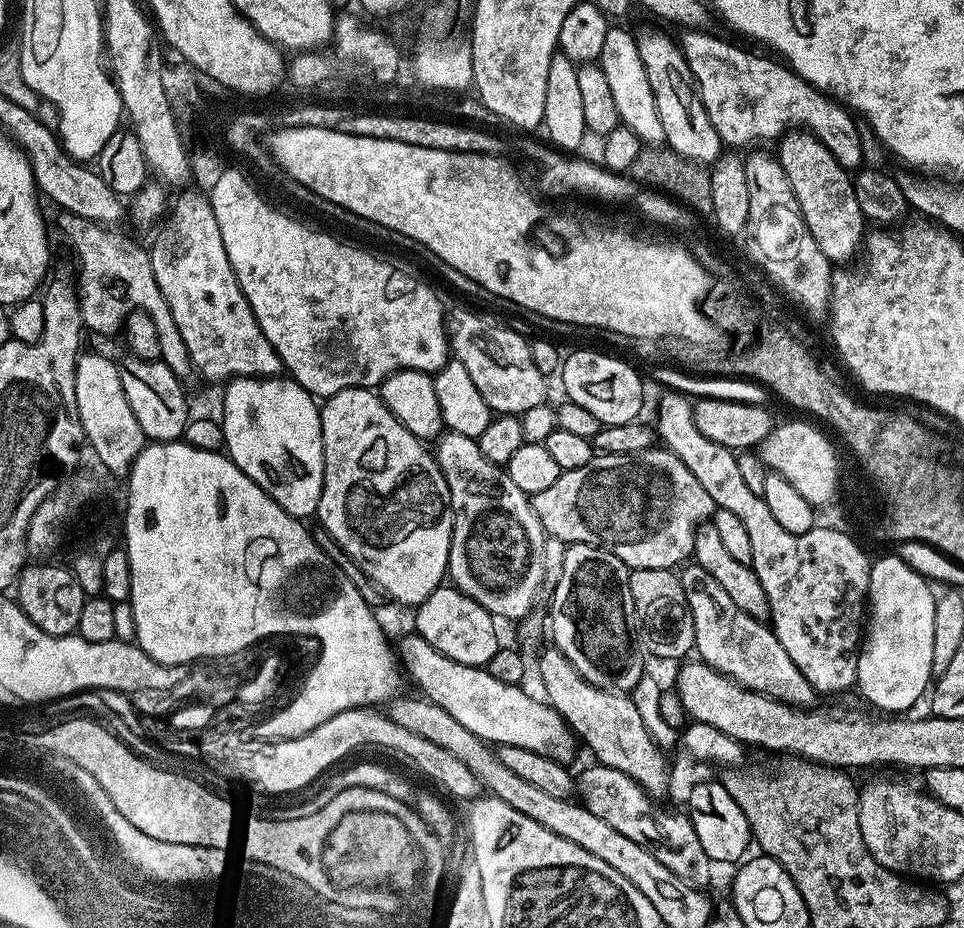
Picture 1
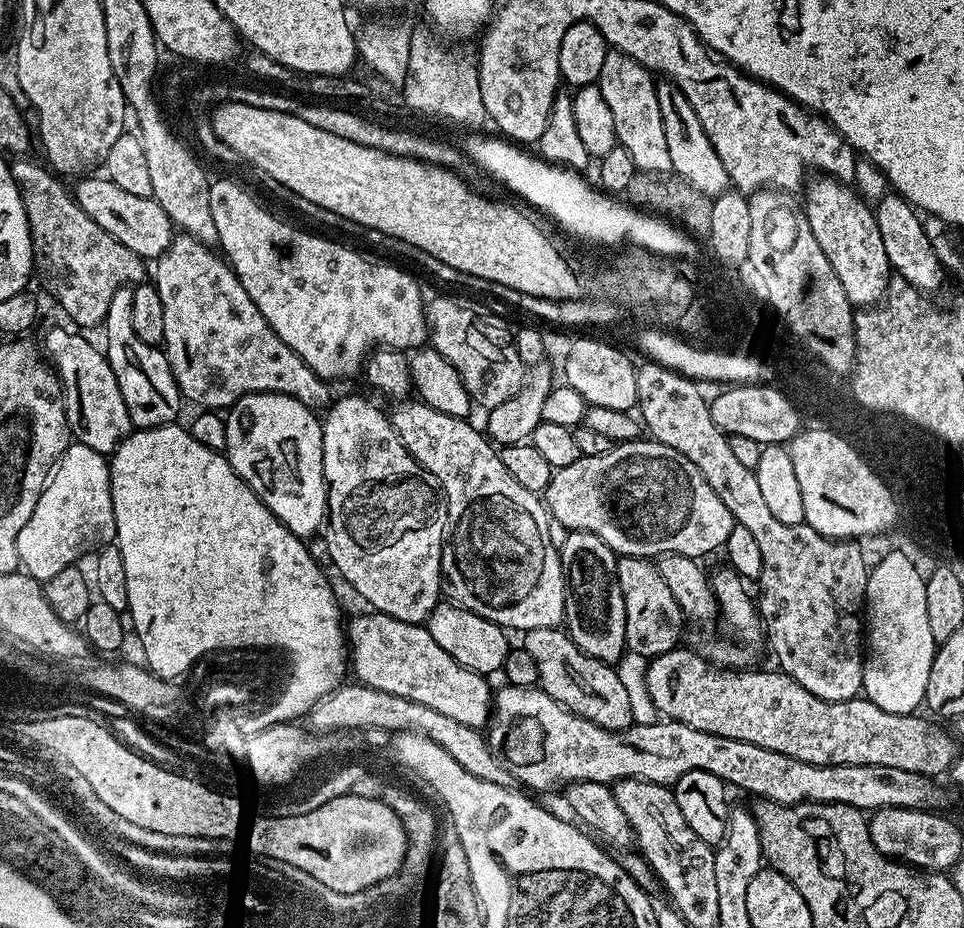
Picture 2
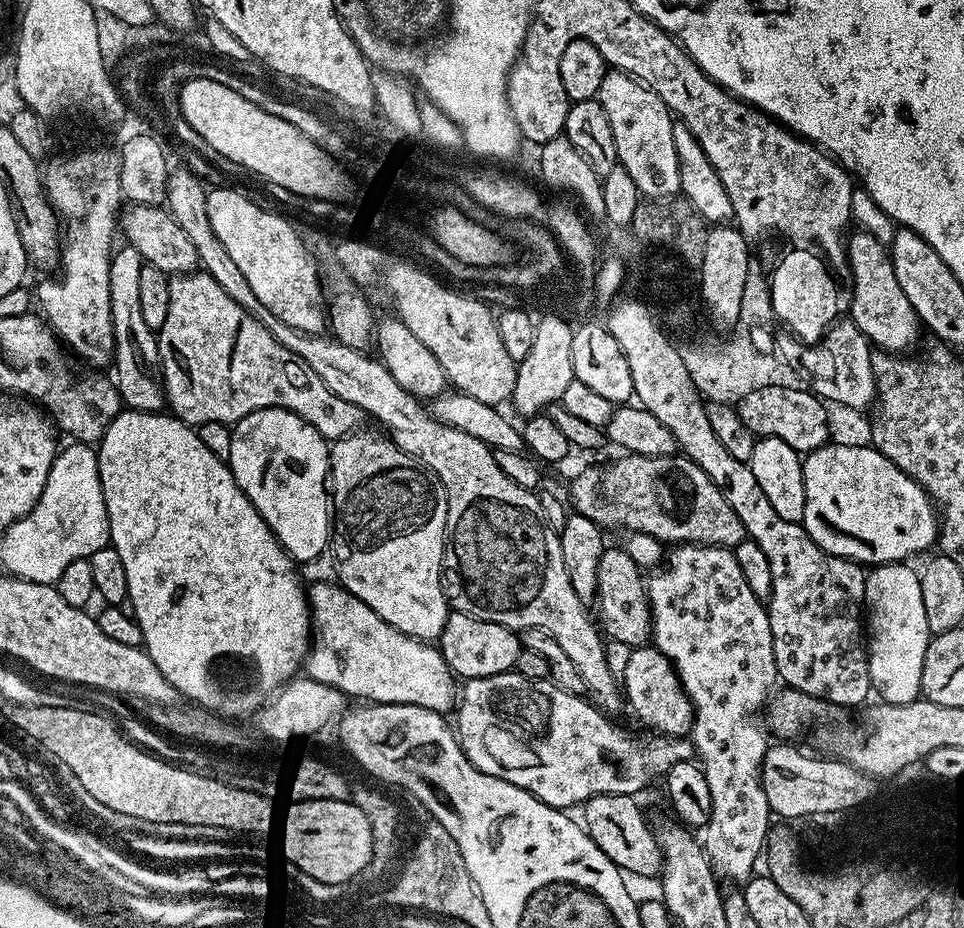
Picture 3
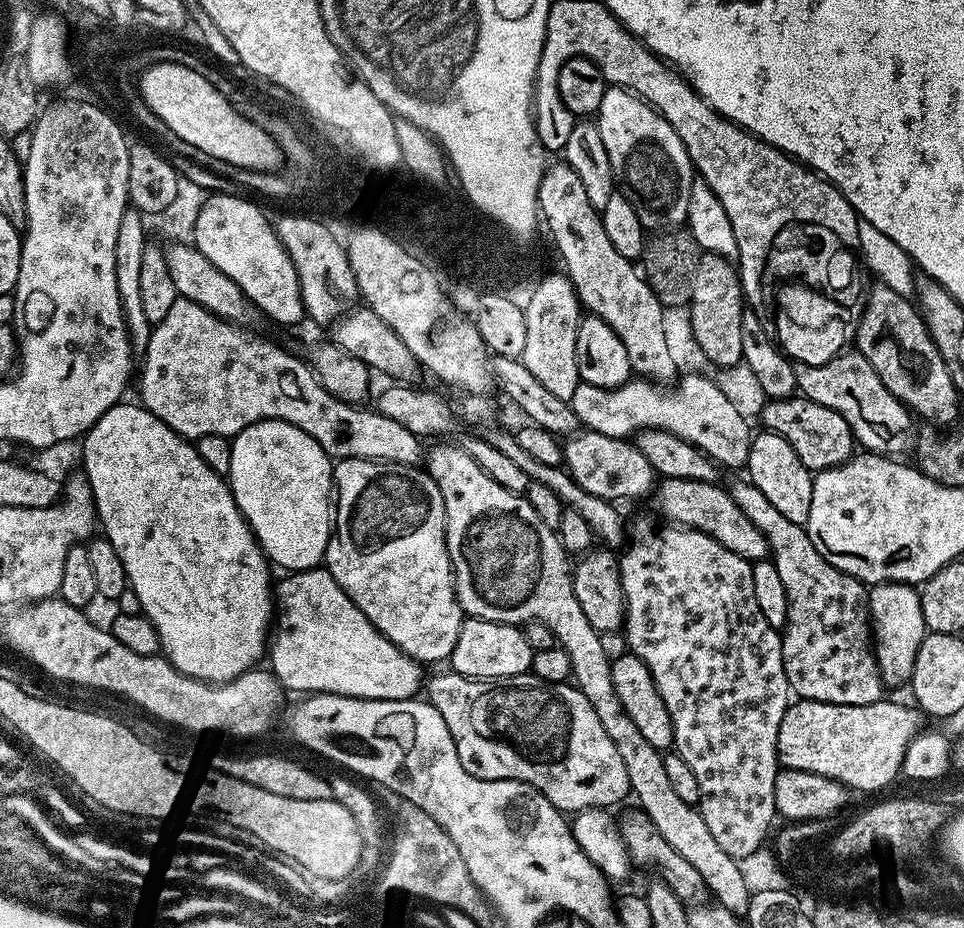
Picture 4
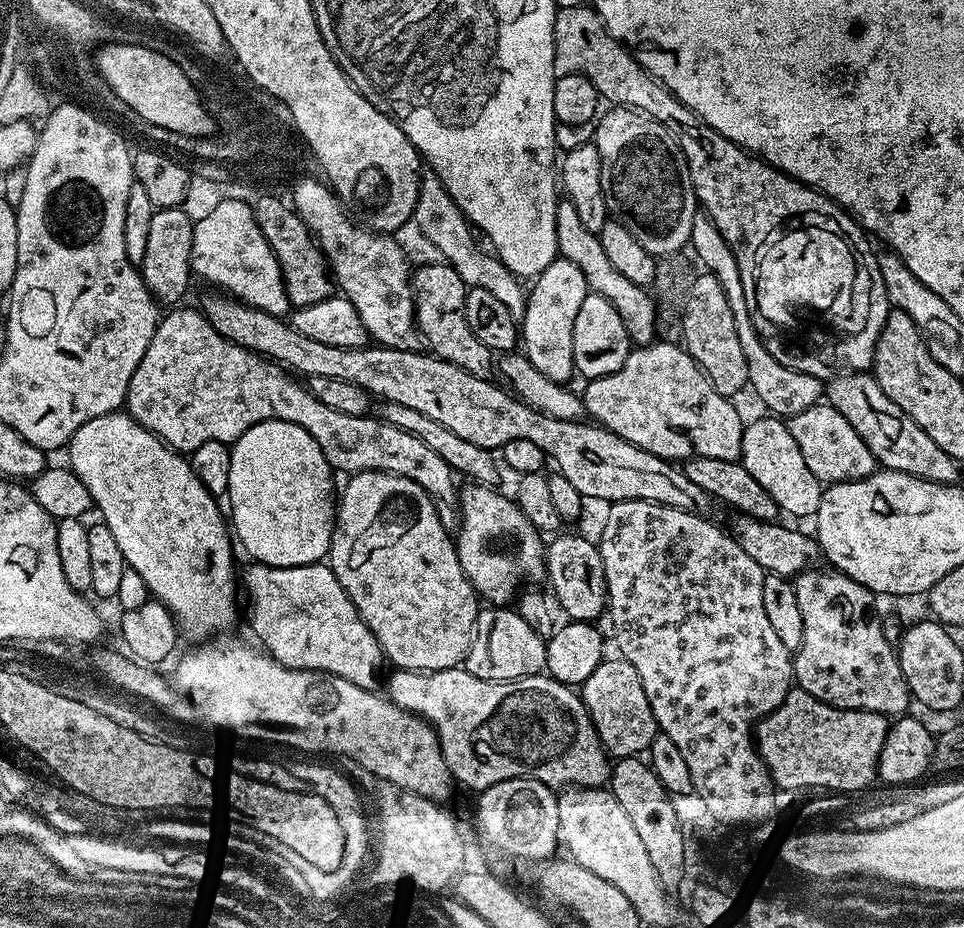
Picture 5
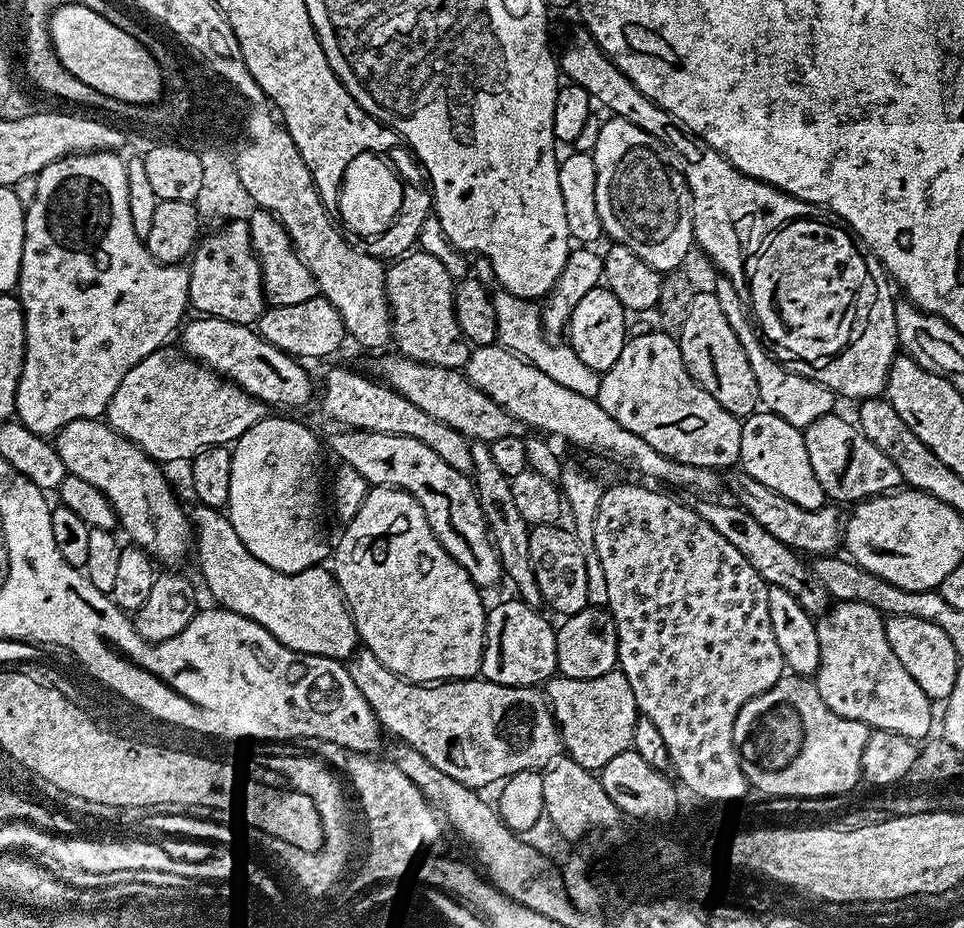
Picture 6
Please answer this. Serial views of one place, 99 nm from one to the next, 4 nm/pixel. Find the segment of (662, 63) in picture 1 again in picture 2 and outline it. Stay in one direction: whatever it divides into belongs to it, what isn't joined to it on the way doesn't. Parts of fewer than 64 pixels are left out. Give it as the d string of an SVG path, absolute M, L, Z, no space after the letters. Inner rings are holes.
M667 78L657 83L656 93L658 110L662 110L662 126L666 129L666 150L670 150L672 172L703 196L715 198L729 191L730 181L722 166L722 158L718 158L714 146L710 146L710 138L706 138L706 130L702 130L702 122L698 122L698 114L694 114L694 106L690 106L686 94Z

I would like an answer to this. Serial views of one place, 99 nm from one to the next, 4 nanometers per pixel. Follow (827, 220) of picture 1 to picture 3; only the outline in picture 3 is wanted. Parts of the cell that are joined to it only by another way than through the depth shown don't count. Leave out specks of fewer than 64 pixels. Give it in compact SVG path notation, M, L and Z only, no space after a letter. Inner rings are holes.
M856 230L846 240L848 253L847 271L852 271L852 312L850 318L862 330L869 344L881 352L904 354L907 348L916 344L922 333L920 319L916 317L914 306L910 306L910 298L902 294L902 286L898 286L898 277L894 275L894 266L889 249L878 242L878 238L869 232Z

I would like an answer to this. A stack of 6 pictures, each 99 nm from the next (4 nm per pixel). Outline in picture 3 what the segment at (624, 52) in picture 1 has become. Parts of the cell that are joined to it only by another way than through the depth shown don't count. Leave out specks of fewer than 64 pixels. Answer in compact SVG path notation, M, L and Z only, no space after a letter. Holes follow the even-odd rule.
M610 70L602 78L596 99L600 101L602 110L606 110L606 118L610 118L619 167L634 178L634 186L641 197L652 202L664 202L675 197L680 192L678 150L674 150L674 117L666 102L630 74L615 70Z

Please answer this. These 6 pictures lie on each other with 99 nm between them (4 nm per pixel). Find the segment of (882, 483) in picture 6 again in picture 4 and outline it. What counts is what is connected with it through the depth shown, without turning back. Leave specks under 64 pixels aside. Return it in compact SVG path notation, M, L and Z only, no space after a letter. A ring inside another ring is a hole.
M803 394L783 396L780 400L769 399L761 410L758 420L759 423L764 423L761 425L767 431L786 438L794 454L802 458L802 466L806 466L813 473L838 466L853 455L854 437L846 418L830 410L830 406L822 406Z

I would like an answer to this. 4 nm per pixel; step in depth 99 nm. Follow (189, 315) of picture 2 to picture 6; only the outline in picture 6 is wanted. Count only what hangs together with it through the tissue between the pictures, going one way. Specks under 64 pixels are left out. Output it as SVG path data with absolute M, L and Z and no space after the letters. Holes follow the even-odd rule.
M176 346L152 352L118 382L106 423L157 462L191 461L203 448L228 446L269 415L269 405L233 382L197 364ZM344 428L336 430L332 436L332 452L337 456L340 464L349 464L358 474L368 480L369 485L385 488L402 488L422 506L434 534L450 555L462 565L476 583L476 587L487 590L491 584L502 580L500 556L496 553L495 543L489 533L488 523L484 520L484 511L480 499L476 497L476 485L469 477L463 476L458 470L446 466L430 446L422 446L418 438L406 438L398 434L382 434L381 432L367 432L361 428Z

